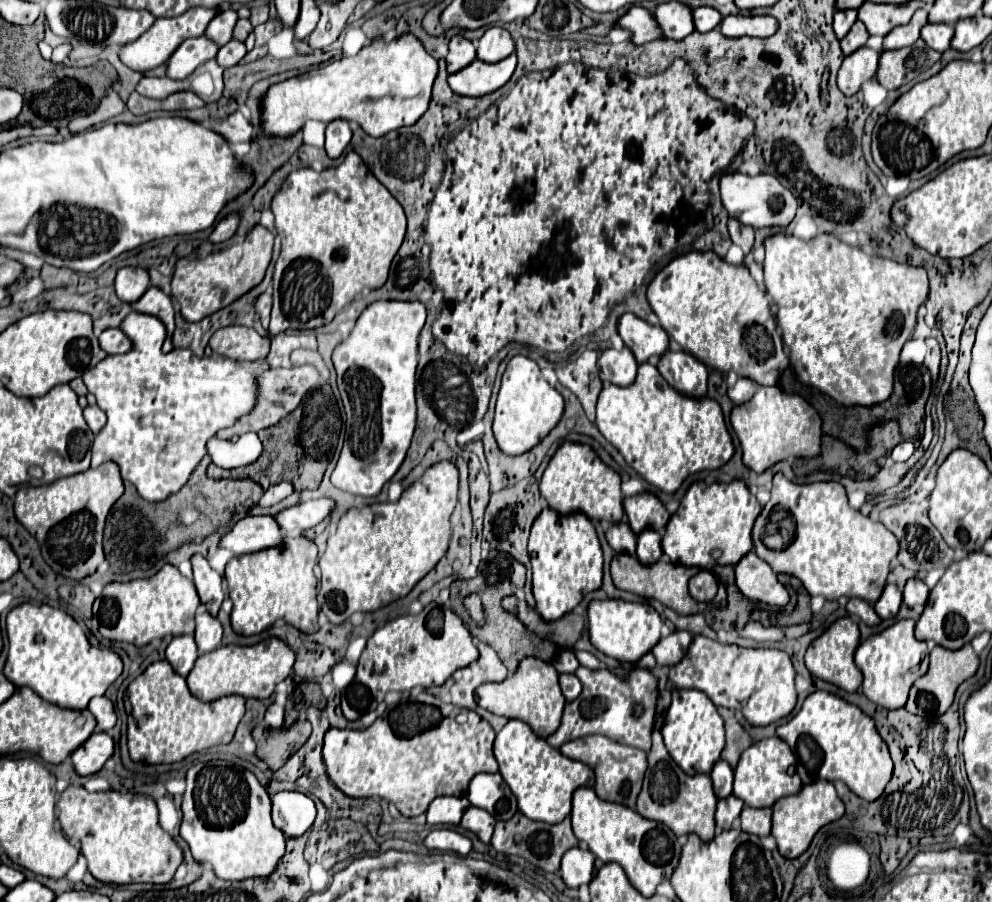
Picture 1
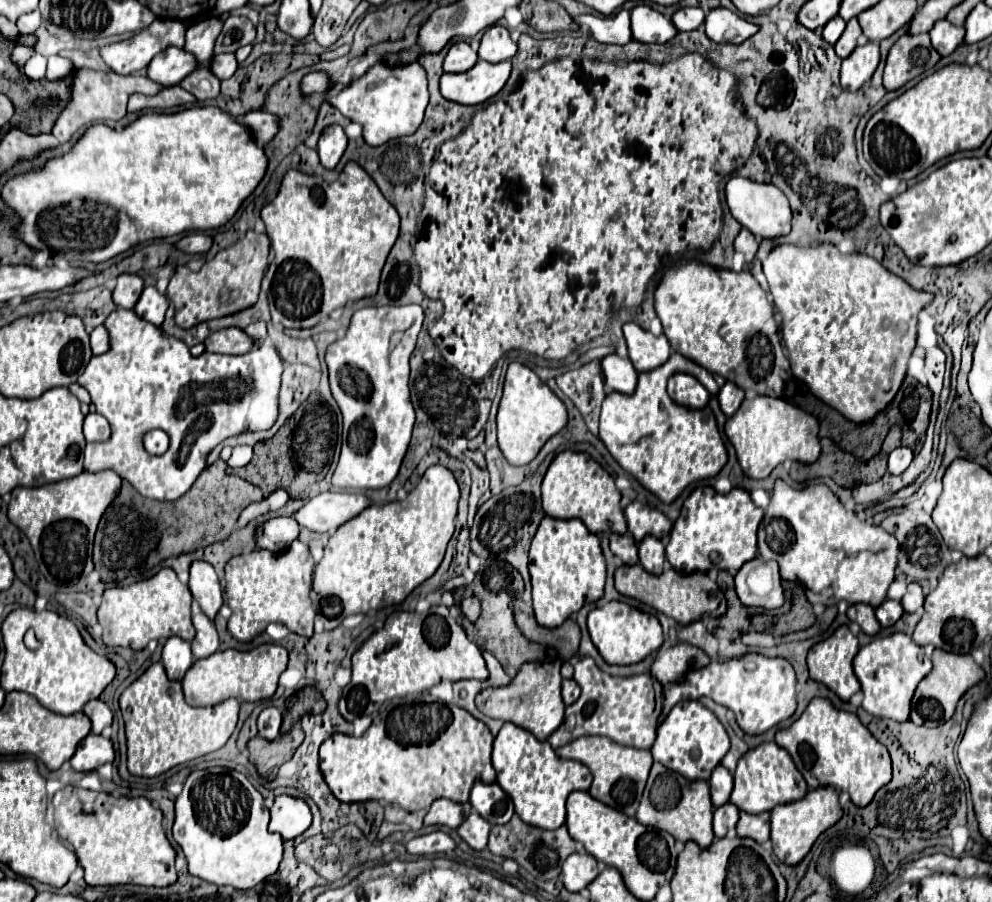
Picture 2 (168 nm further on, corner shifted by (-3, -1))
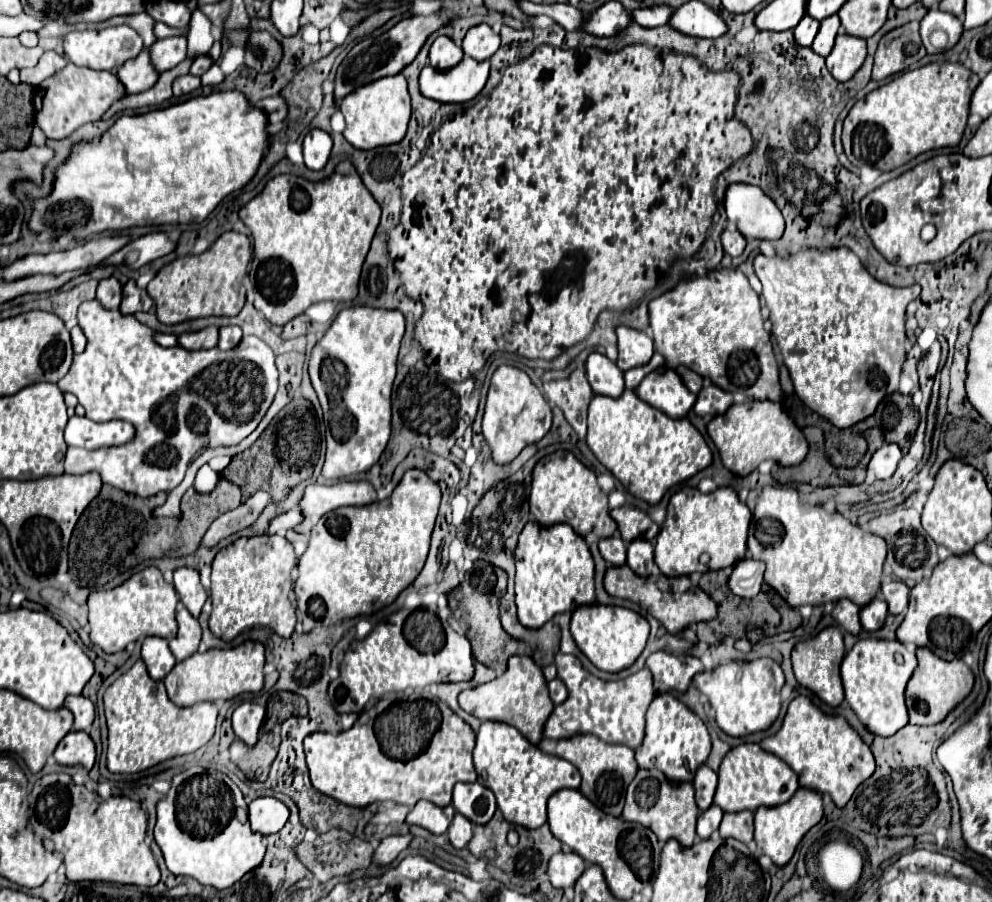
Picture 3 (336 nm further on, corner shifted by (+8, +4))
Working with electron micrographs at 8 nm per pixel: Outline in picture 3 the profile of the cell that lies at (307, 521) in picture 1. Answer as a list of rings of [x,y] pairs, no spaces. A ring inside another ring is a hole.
[[[343,480],[331,486],[311,484],[299,502],[305,516],[323,516],[341,506],[367,506],[377,500],[377,492],[367,480]]]

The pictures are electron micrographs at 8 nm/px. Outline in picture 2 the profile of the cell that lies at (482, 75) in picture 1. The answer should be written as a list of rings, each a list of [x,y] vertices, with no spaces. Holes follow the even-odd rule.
[[[478,61],[470,71],[458,75],[444,73],[440,79],[440,93],[456,103],[478,105],[494,97],[504,87],[504,83],[510,77],[510,71],[512,61],[504,63]]]

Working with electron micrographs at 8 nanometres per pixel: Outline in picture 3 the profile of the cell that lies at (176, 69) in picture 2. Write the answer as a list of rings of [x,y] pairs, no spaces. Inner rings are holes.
[[[147,48],[133,60],[127,60],[119,70],[117,76],[125,88],[125,94],[135,94],[135,92],[143,92],[149,86],[153,86],[159,78],[159,74],[153,70],[151,62],[149,62],[149,52]]]

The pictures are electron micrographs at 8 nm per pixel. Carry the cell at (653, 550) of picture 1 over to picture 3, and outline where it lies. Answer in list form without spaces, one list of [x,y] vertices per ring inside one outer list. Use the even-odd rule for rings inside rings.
[[[633,540],[627,546],[627,566],[637,572],[637,576],[651,576],[655,570],[653,546],[647,540]]]

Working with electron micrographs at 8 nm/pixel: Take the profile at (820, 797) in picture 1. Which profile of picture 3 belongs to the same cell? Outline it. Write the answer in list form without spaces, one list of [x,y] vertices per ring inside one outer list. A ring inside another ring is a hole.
[[[799,788],[793,798],[781,806],[773,808],[757,808],[755,810],[755,838],[757,838],[757,848],[761,854],[769,856],[775,866],[785,866],[791,856],[795,854],[797,844],[801,838],[823,818],[823,802],[821,796],[815,790],[809,788]]]

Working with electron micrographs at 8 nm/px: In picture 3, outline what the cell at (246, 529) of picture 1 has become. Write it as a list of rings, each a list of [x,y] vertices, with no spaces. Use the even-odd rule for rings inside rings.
[[[293,508],[285,513],[282,513],[271,522],[269,526],[269,535],[282,535],[288,530],[293,529],[295,526],[303,521],[303,512],[299,508]]]

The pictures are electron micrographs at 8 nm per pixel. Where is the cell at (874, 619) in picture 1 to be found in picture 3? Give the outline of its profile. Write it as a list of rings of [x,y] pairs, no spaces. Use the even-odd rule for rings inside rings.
[[[839,600],[833,610],[833,618],[839,626],[843,626],[849,634],[857,636],[861,632],[859,624],[859,606],[853,604],[851,600]]]

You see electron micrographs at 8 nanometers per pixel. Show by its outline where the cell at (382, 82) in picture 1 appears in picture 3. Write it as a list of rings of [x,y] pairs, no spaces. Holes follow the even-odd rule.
[[[403,74],[375,80],[367,86],[357,88],[351,96],[345,96],[341,102],[341,112],[345,116],[345,140],[357,150],[373,150],[379,146],[397,144],[403,140],[407,132],[407,124],[411,118],[411,100],[407,92],[407,80]]]

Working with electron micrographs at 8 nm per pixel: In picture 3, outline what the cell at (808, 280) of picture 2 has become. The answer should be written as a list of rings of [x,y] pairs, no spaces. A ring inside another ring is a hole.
[[[849,248],[827,252],[801,250],[787,258],[755,258],[755,274],[763,284],[773,336],[791,374],[795,394],[819,416],[837,428],[849,428],[875,412],[879,402],[897,392],[905,362],[905,308],[921,292],[921,286],[895,288],[875,280]]]

